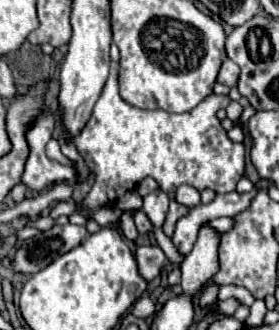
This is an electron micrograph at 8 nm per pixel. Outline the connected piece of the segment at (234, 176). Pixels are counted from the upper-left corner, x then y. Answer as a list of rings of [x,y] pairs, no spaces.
[[[111,62],[111,74],[105,82],[101,98],[93,108],[93,116],[79,136],[73,138],[77,152],[85,164],[93,170],[95,182],[87,198],[81,202],[83,208],[103,208],[113,204],[125,190],[133,190],[143,178],[153,176],[163,192],[169,194],[169,214],[163,224],[163,232],[171,238],[175,222],[189,212],[187,206],[175,202],[175,190],[181,184],[195,186],[197,190],[211,188],[217,194],[233,192],[235,184],[245,174],[247,150],[243,144],[231,142],[227,132],[219,124],[217,110],[227,108],[231,102],[227,96],[209,94],[191,112],[171,114],[165,110],[141,110],[127,104],[119,96],[117,88],[119,64]]]

